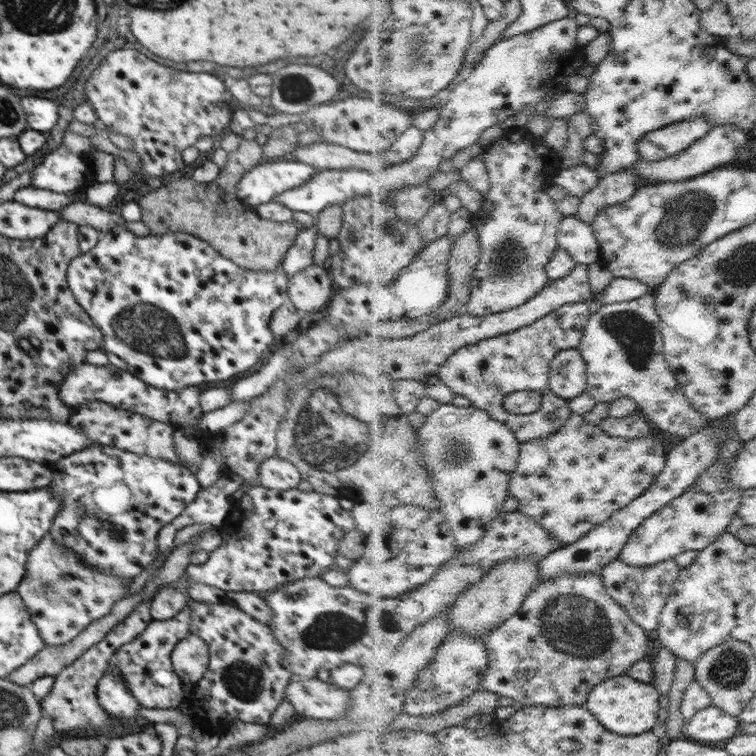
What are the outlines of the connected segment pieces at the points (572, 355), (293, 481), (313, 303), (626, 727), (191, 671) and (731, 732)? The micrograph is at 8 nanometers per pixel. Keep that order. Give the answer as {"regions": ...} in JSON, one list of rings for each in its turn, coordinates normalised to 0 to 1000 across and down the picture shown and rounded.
{"regions":[[[[765,460],[745,464],[733,478],[728,492],[728,512],[746,528],[771,524],[779,513],[778,481]]],[[[362,603],[344,612],[341,634],[339,636],[324,636],[316,646],[315,653],[323,653],[328,646],[339,643],[349,643],[366,649],[393,647],[398,634],[399,627],[397,627],[397,622],[386,611]]],[[[410,351],[407,354],[382,366],[380,390],[388,403],[402,418],[413,410],[429,410],[442,385],[434,357],[427,351]]],[[[828,890],[792,905],[783,914],[775,934],[791,947],[802,963],[821,972],[839,974],[861,967],[874,952],[873,921],[876,918],[870,915],[866,903],[844,899]]],[[[251,839],[243,847],[238,847],[226,865],[230,889],[235,892],[241,907],[243,905],[261,903],[275,884],[278,862],[275,852],[262,841]]],[[[942,933],[929,938],[909,956],[907,976],[930,984],[944,985],[970,978],[981,970],[980,951],[960,942],[951,934]]]]}

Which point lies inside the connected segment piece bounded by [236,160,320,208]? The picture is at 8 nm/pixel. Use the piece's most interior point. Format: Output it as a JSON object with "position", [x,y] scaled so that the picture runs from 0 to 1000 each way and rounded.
{"position":[347,242]}

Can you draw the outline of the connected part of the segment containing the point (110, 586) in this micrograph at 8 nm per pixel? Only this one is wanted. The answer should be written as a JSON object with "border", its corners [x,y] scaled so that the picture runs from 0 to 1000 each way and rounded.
{"border":[[[63,704],[37,734],[34,757],[20,782],[32,794],[58,853],[77,856],[99,847],[116,825],[138,817],[151,798],[169,786],[172,771],[167,763],[114,747],[98,730],[74,720]]]}

